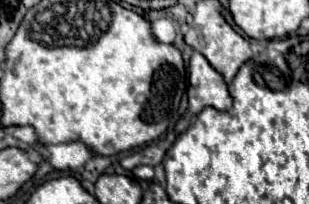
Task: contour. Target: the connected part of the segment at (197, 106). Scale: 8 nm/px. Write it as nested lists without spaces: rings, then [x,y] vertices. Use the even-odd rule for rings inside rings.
[[[194,51],[194,55],[192,55],[192,59],[190,59],[190,87],[188,87],[188,113],[186,113],[186,119],[180,119],[178,123],[176,123],[176,133],[182,133],[190,123],[188,123],[188,119],[192,117],[192,115],[198,115],[204,107],[214,107],[214,109],[220,109],[220,111],[228,111],[230,107],[232,107],[232,95],[228,93],[228,85],[226,85],[226,81],[224,81],[224,77],[208,63],[208,59],[202,55],[202,53],[198,53],[198,51]]]

